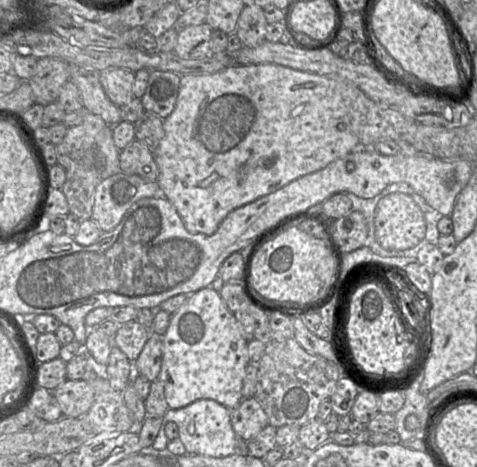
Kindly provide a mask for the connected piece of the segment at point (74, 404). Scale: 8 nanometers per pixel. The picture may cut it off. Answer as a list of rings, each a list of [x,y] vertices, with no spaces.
[[[67,379],[52,392],[64,417],[80,417],[94,403],[94,388],[84,379]]]

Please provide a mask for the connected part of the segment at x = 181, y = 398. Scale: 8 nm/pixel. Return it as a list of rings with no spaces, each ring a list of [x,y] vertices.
[[[209,286],[202,288],[190,295],[188,300],[175,313],[171,313],[169,326],[162,336],[162,364],[158,376],[158,381],[162,382],[164,385],[165,399],[167,401],[169,409],[183,408],[200,399],[215,400],[228,409],[234,409],[243,400],[243,380],[246,374],[246,367],[250,363],[247,345],[248,342],[244,337],[244,330],[242,325],[229,311],[217,290]]]

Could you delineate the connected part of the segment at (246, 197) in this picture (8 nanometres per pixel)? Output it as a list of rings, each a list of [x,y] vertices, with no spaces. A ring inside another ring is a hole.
[[[230,64],[222,71],[212,74],[182,75],[175,108],[167,118],[163,119],[164,134],[158,148],[156,151],[153,151],[155,162],[158,166],[157,183],[163,191],[165,198],[176,208],[187,231],[211,235],[234,209],[277,191],[293,180],[319,171],[352,151],[371,148],[362,146],[360,139],[361,122],[366,118],[368,112],[376,113],[378,117],[406,117],[396,108],[375,102],[353,84],[277,64]]]

